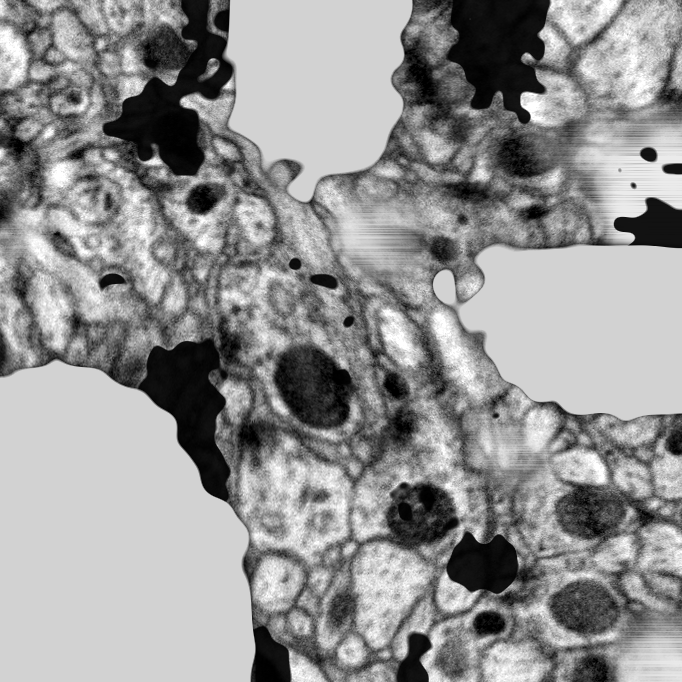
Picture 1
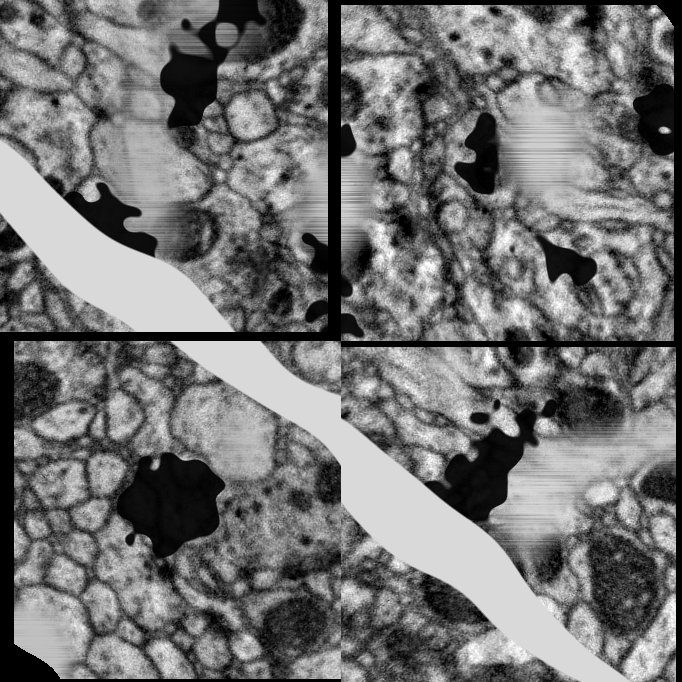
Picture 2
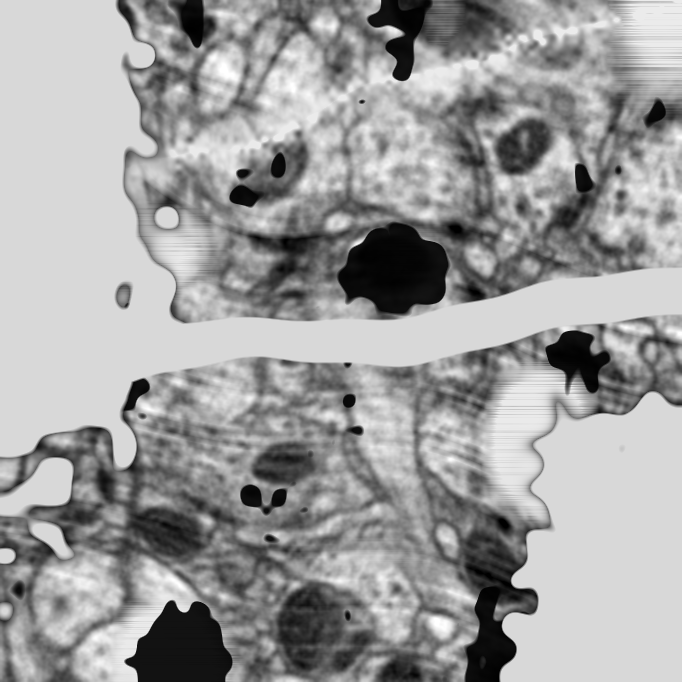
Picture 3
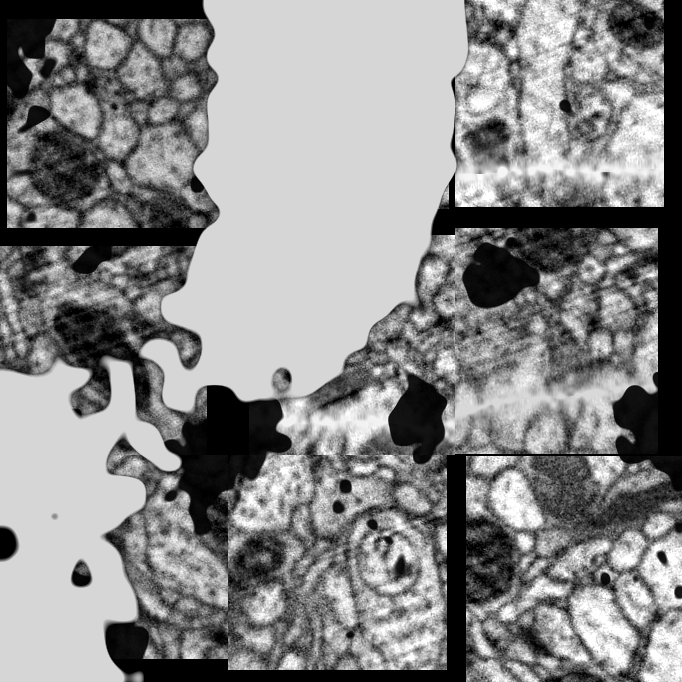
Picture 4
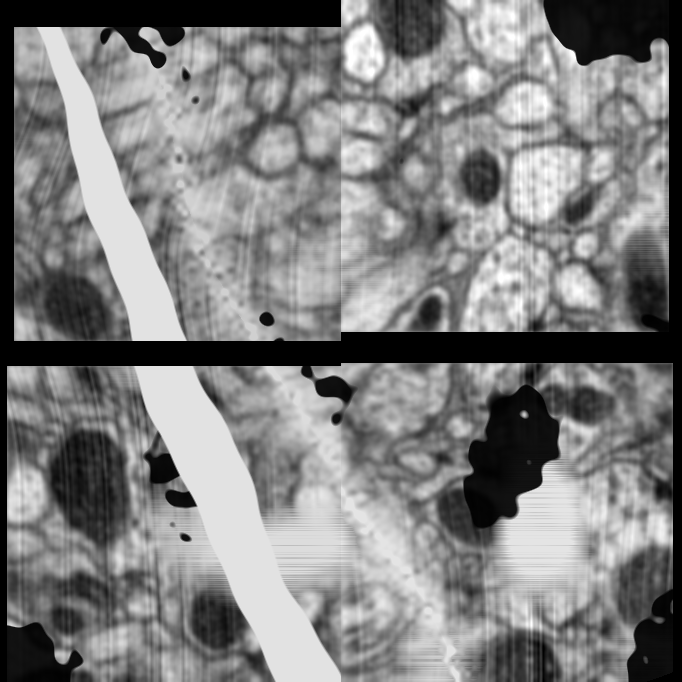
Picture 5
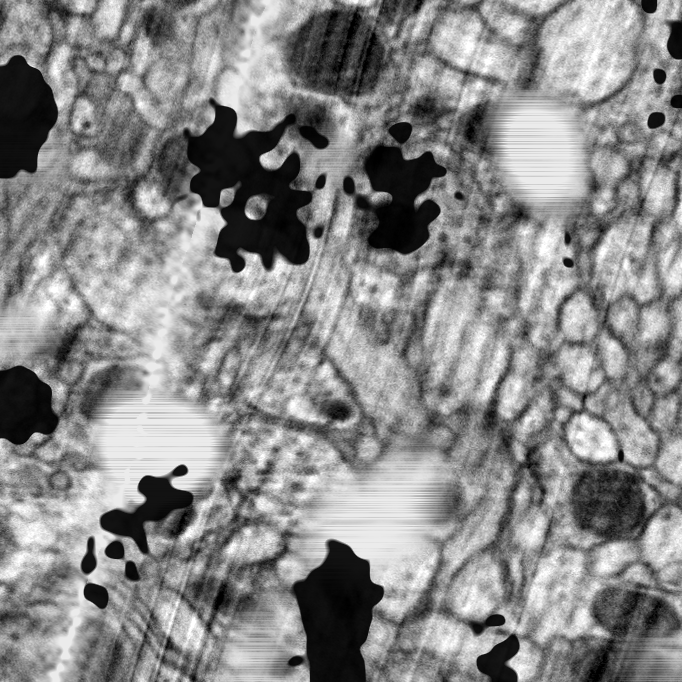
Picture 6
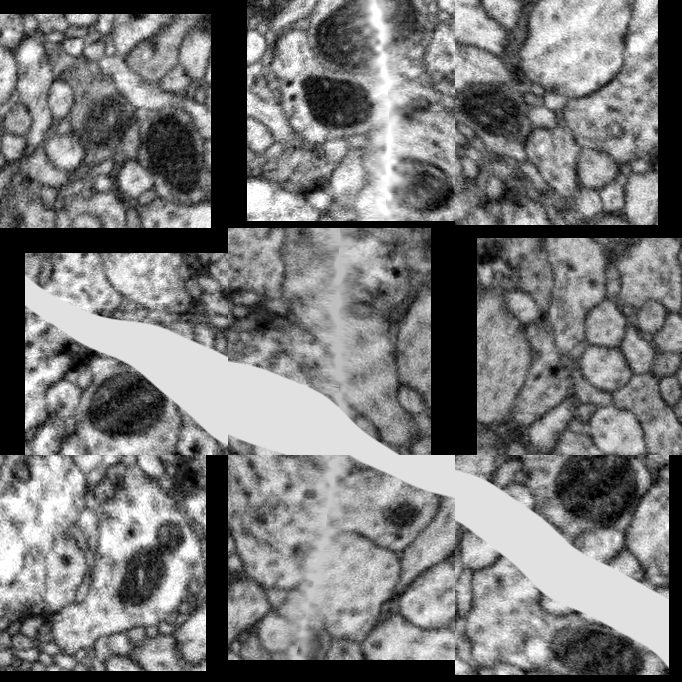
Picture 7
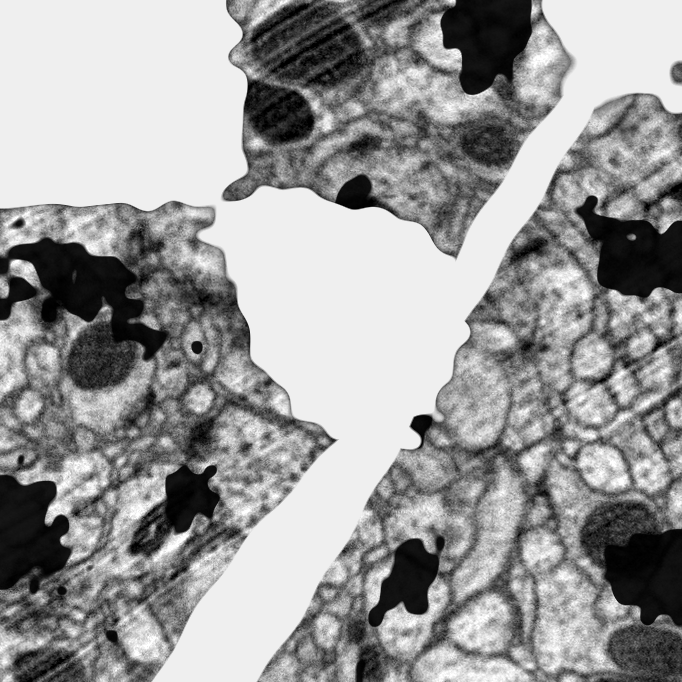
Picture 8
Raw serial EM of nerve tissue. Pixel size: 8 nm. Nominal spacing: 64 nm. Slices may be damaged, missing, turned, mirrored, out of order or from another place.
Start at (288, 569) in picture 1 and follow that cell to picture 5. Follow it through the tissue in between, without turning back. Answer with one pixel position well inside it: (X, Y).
(573, 284)

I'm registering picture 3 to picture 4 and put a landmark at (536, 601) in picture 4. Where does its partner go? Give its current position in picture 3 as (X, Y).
(248, 613)

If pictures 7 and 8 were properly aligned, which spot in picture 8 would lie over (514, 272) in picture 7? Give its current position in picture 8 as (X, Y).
(494, 305)

